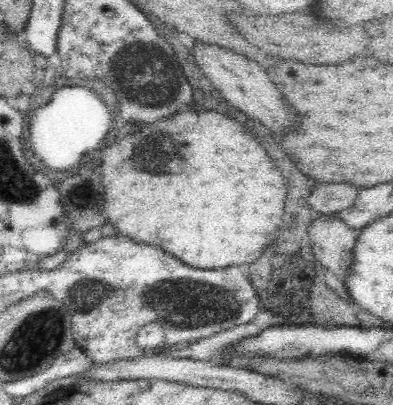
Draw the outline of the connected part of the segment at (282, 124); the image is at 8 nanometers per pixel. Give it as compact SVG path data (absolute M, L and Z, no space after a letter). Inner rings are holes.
M195 42L190 53L205 76L235 108L245 112L249 118L261 120L275 132L289 132L295 128L295 114L289 110L289 104L281 98L281 92L273 86L273 82L267 78L267 72L257 62L251 62L245 56L225 50L217 44Z

